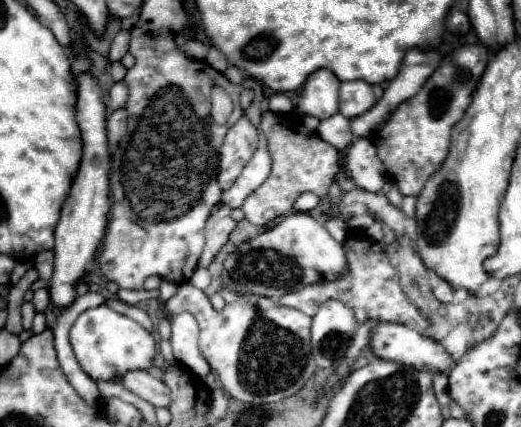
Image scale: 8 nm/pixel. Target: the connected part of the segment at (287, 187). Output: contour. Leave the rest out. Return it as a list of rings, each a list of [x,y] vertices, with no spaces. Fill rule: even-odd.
[[[265,112],[261,120],[261,132],[265,134],[269,142],[269,154],[273,160],[271,176],[245,200],[243,212],[245,218],[255,226],[267,226],[275,218],[291,212],[293,202],[303,192],[313,192],[319,198],[325,198],[329,192],[329,186],[333,184],[337,172],[339,172],[339,150],[325,140],[321,140],[315,132],[309,132],[301,118],[291,114],[275,114]]]

